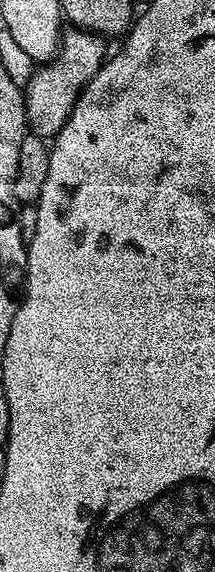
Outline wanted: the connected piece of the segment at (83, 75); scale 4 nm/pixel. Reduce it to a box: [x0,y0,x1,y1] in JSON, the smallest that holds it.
[23,30,107,138]

